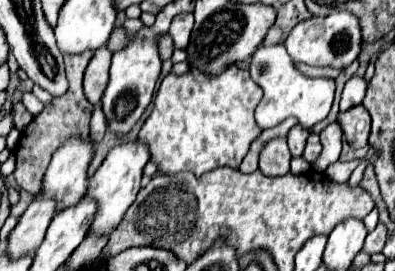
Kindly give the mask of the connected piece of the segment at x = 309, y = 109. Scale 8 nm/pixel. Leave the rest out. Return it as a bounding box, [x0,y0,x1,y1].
[250,44,336,130]

